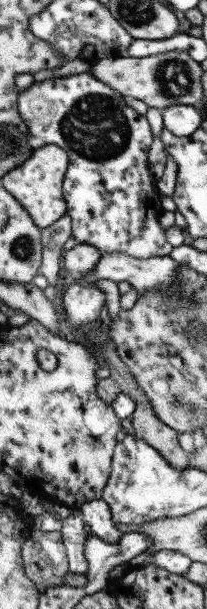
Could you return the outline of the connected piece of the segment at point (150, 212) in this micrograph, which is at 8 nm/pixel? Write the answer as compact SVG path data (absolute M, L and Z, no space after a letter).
M83 72L74 74L73 76L65 76L65 77L59 77L59 78L50 78L43 82L33 82L33 84L30 86L28 90L20 92L18 95L18 106L17 108L17 114L21 115L22 122L19 125L23 126L23 131L27 133L27 145L29 145L30 148L33 150L40 148L41 146L45 145L55 145L58 146L58 148L61 148L67 156L68 159L68 166L66 169L66 173L63 176L62 180L62 195L63 200L65 201L65 213L71 217L71 237L75 238L75 244L81 244L81 243L87 243L93 245L93 247L97 247L97 250L99 250L99 254L104 255L105 253L113 253L113 252L119 252L126 255L129 255L131 257L140 258L140 259L148 259L151 257L160 257L167 255L170 250L172 249L171 245L167 243L165 240L165 236L163 234L163 229L159 225L159 216L164 212L163 208L161 207L161 201L160 201L160 194L158 192L158 188L156 186L156 179L149 173L149 168L147 166L147 150L149 149L149 145L151 144L151 130L149 128L149 125L147 124L147 121L145 120L144 116L140 116L137 114L133 109L126 106L125 98L122 97L122 95L119 92L116 92L115 90L112 90L111 88L107 87L103 82L100 82L99 80L96 80L94 76L92 76L91 73Z

